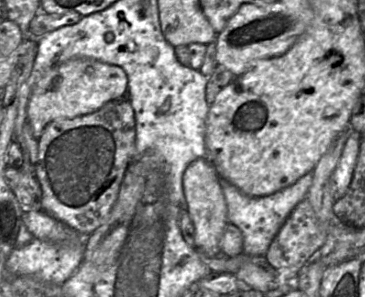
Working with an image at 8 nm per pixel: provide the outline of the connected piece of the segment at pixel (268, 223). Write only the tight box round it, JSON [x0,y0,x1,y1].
[220,170,313,257]

